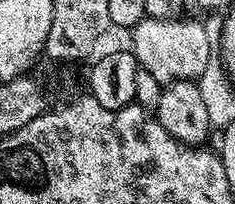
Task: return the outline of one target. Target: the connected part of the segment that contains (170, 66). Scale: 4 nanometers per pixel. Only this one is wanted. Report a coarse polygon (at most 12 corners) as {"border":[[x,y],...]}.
{"border":[[146,16],[130,30],[140,70],[195,81],[212,34],[201,22]]}

